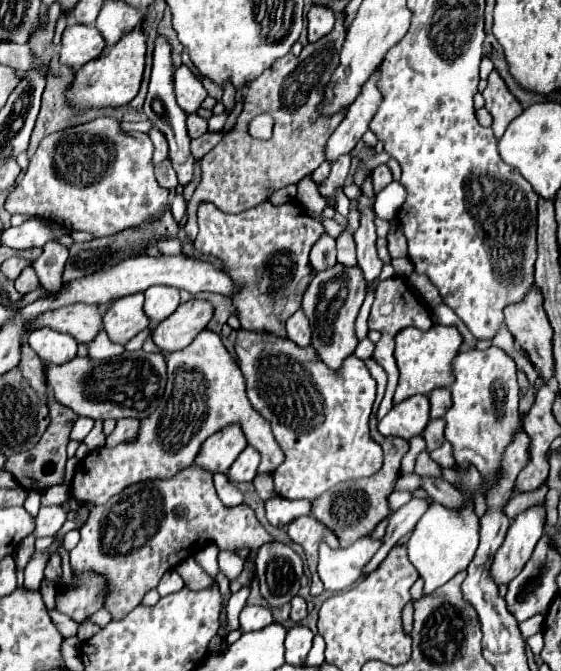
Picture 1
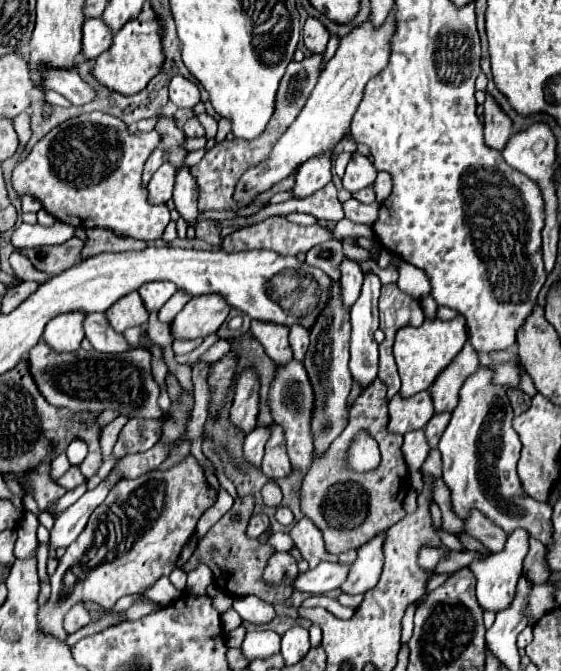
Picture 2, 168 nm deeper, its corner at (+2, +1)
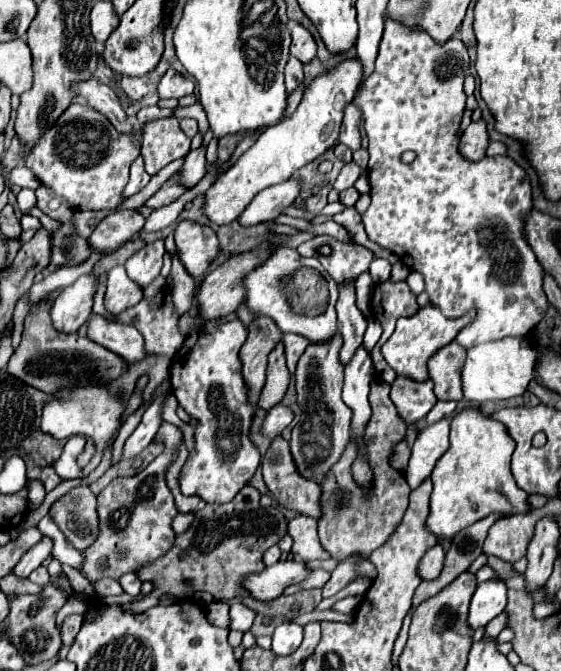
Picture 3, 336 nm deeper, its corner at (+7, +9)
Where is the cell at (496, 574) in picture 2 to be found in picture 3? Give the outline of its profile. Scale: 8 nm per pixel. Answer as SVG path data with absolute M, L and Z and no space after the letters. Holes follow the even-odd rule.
M491 580L485 584L479 584L469 606L469 628L477 630L487 626L495 616L503 612L507 604L507 586L503 582Z

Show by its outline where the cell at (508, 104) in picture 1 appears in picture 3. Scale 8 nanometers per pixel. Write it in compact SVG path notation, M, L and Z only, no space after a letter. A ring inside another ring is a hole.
M473 122L465 128L461 140L459 140L459 150L463 152L463 156L467 156L467 160L481 160L485 158L485 150L487 150L487 130L485 130L485 122Z

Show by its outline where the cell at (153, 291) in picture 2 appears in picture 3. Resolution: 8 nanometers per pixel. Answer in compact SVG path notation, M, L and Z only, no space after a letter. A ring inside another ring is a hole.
M163 240L149 242L125 262L127 274L133 282L137 282L141 286L147 286L153 278L159 276L161 266L163 266L163 254L165 254L163 244L165 244Z

